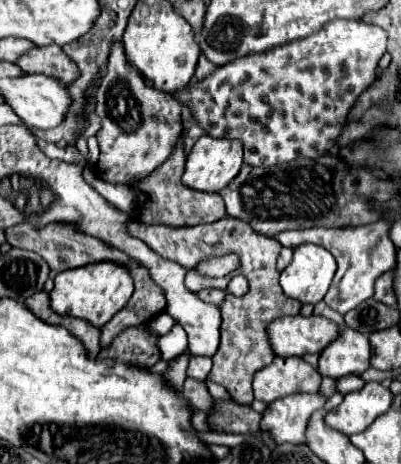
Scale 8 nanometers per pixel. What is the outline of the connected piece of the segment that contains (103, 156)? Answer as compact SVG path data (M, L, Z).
M116 43L110 53L106 75L96 91L96 115L100 117L100 131L96 133L100 147L96 175L112 183L130 183L130 179L152 173L168 159L182 133L180 109L182 103L178 99L160 93L142 81L140 73L126 61L124 47Z

